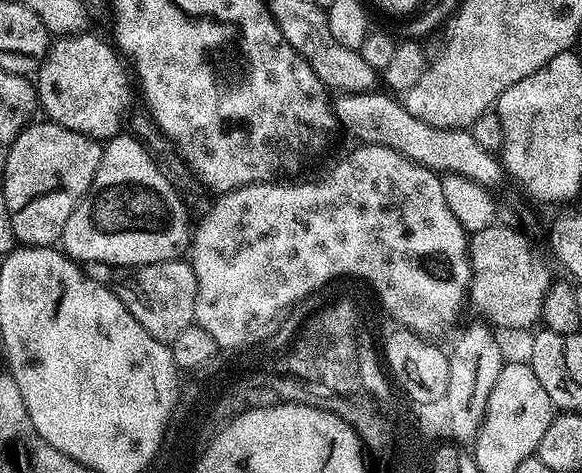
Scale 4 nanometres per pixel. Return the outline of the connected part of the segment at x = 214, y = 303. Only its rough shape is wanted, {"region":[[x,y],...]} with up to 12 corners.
{"region":[[354,147],[234,188],[188,249],[194,318],[242,348],[329,280],[455,331],[470,241],[442,176]]}

